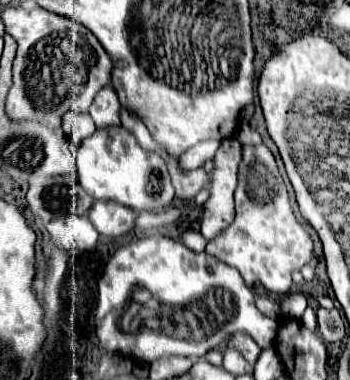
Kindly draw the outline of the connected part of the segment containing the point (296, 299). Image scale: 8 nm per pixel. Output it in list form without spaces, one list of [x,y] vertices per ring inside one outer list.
[[[294,291],[294,293],[286,293],[284,295],[284,301],[280,303],[282,307],[282,313],[288,315],[288,317],[294,317],[294,319],[300,319],[304,309],[306,309],[306,297],[300,293],[300,291]]]

